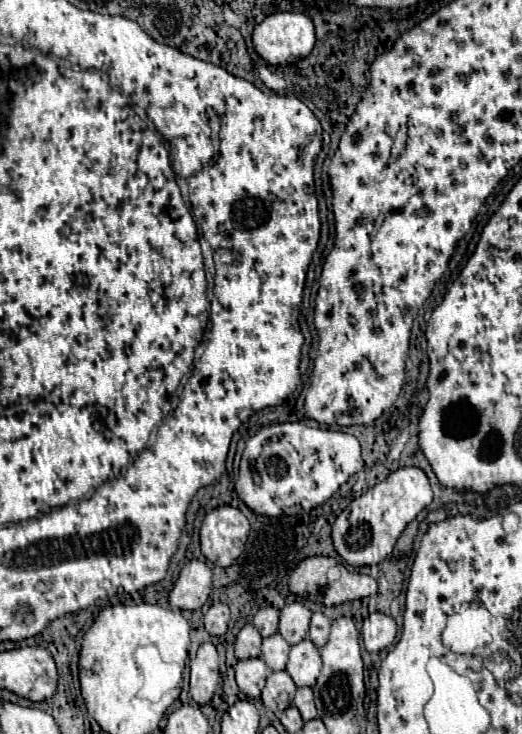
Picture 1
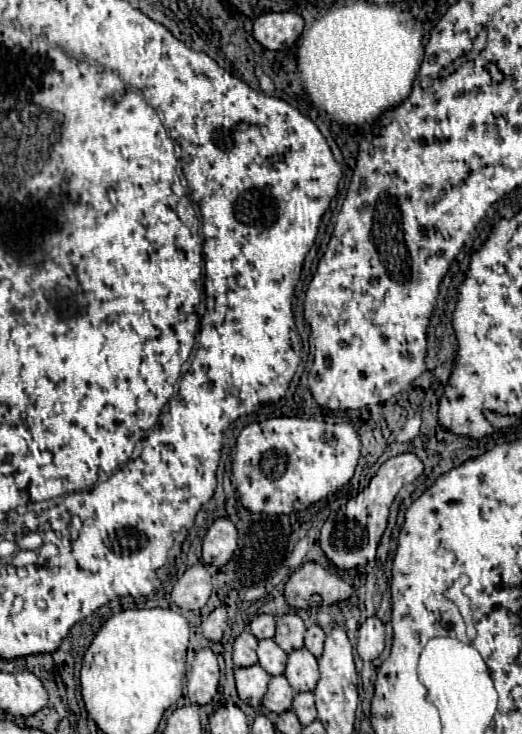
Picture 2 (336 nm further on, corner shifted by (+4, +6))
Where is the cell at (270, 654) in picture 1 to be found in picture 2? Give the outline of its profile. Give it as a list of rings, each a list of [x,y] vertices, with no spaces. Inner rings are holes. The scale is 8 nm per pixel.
[[[271,638],[259,640],[257,656],[259,656],[259,664],[267,670],[267,674],[271,674],[271,676],[283,674],[285,662],[287,662],[287,654],[277,646],[275,640],[271,640]]]

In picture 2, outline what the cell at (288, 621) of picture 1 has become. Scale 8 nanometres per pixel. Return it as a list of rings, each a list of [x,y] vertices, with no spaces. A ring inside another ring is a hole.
[[[289,612],[277,618],[277,634],[275,634],[275,642],[289,654],[291,650],[303,648],[303,634],[305,634],[305,624],[303,620]]]

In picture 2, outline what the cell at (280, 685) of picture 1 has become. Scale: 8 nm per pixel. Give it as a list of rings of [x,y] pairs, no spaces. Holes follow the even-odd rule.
[[[273,676],[267,688],[267,694],[263,696],[263,706],[271,712],[285,712],[291,708],[293,702],[293,690],[285,676]]]

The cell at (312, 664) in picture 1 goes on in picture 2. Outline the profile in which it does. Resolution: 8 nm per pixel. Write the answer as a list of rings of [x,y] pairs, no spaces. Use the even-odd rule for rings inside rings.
[[[307,648],[293,650],[289,654],[289,660],[287,660],[285,678],[289,680],[289,684],[291,684],[291,688],[295,692],[311,692],[311,690],[315,690],[317,680],[319,680],[317,658]]]

